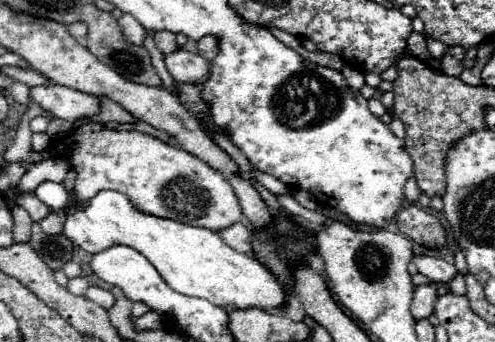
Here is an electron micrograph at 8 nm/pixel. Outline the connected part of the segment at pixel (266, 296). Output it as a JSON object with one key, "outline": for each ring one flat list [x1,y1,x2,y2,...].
{"outline":[[55,182,39,184,35,196,45,202,51,212,57,212,59,208,69,210,63,232,69,240,73,240,73,244,77,244,89,254,103,252,117,244,131,246,157,268,157,272,175,292,205,298,225,310,253,306,261,310,271,310,281,308,285,304,287,296,279,280,275,280,275,276,271,276,271,272,267,272,267,268,263,268,263,264,259,264,259,260,255,260,253,256,239,254,229,248,213,230,143,214,135,210,133,204,121,192,115,190,101,190,89,202,87,208,79,208,75,196,67,194,63,184]]}

